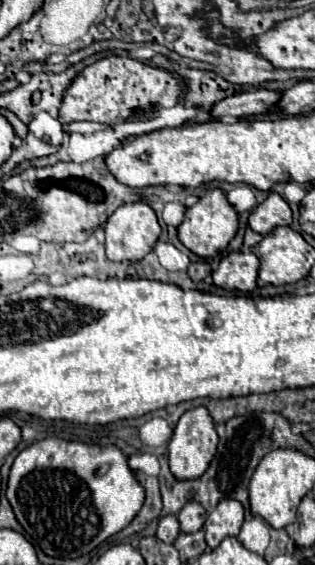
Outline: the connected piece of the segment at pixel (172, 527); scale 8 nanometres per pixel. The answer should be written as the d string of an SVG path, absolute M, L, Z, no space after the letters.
M165 515L159 519L159 527L157 527L157 537L165 543L173 543L179 535L179 521L175 515Z

